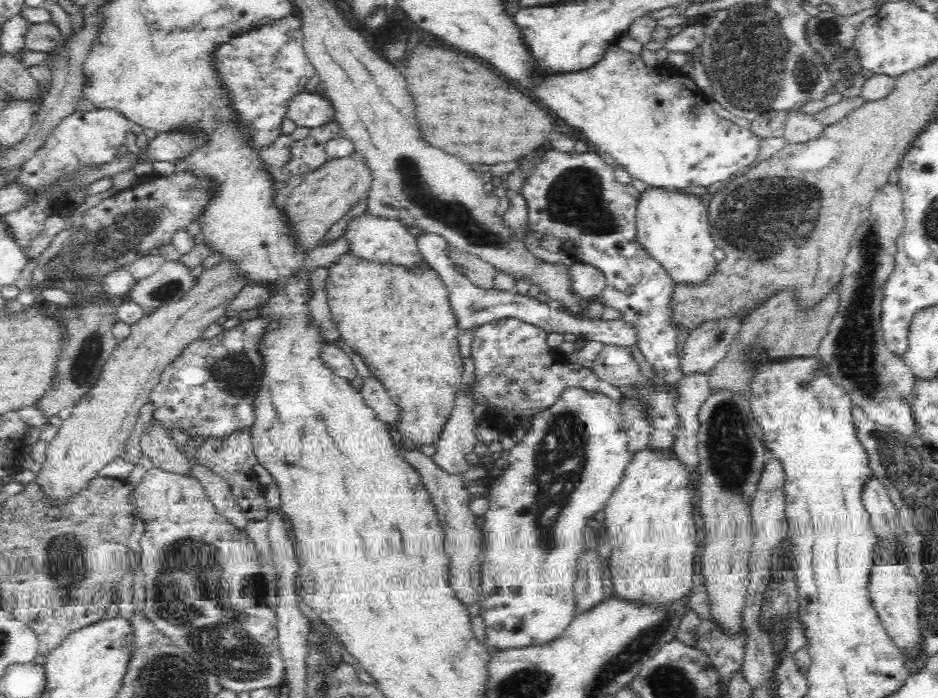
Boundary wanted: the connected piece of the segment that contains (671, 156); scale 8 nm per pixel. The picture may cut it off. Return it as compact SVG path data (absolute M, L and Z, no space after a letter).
M612 45L591 69L562 74L542 81L534 90L546 108L554 110L566 124L578 128L587 143L610 155L632 179L644 182L647 188L677 189L713 188L728 182L735 173L752 165L759 156L758 139L748 128L721 118L710 108L710 97L686 74L665 65L650 67L637 54Z

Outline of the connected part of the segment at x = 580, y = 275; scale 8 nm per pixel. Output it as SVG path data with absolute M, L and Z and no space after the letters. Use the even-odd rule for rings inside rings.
M575 262L569 270L571 280L570 291L578 299L586 300L588 304L593 300L600 300L601 292L605 289L606 278L594 266Z

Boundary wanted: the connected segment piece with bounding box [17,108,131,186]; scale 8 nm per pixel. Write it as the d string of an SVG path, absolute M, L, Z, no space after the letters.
M95 108L93 111L73 112L52 130L47 142L37 151L34 158L24 163L24 170L17 178L18 183L22 186L56 183L61 177L83 167L110 163L118 154L121 145L125 144L130 127L129 120L114 110Z

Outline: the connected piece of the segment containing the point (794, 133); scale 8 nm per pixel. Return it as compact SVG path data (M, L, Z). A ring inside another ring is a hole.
M800 110L788 111L784 138L786 144L804 144L816 140L825 127L813 115Z

